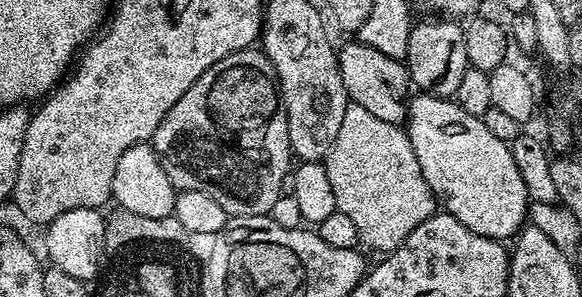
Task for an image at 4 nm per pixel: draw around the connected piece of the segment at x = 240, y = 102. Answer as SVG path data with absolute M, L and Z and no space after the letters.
M263 50L234 51L210 65L210 69L178 97L170 113L162 117L162 125L158 125L150 145L156 150L158 161L177 192L206 193L206 197L222 205L229 217L269 214L271 206L285 190L294 156L276 74Z

